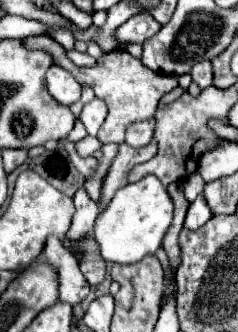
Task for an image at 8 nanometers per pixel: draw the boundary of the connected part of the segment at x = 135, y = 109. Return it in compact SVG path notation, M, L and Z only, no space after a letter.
M40 34L40 36L30 36L24 38L24 48L36 48L36 50L44 50L50 56L54 56L54 64L62 66L64 70L68 70L80 84L86 84L94 90L94 94L106 102L108 106L108 116L98 132L98 140L100 142L116 142L122 144L124 142L124 134L126 128L132 122L142 122L142 120L150 120L156 114L156 106L158 100L170 92L172 88L178 86L178 78L176 76L164 76L164 74L156 74L150 68L144 68L144 64L140 64L138 58L130 56L126 50L114 50L110 54L104 54L96 66L92 68L80 68L76 66L68 56L66 50L48 34Z

